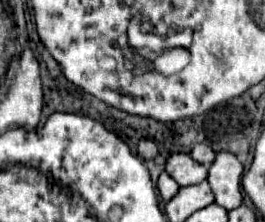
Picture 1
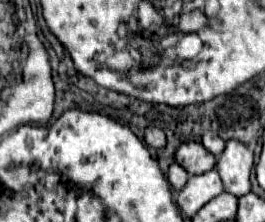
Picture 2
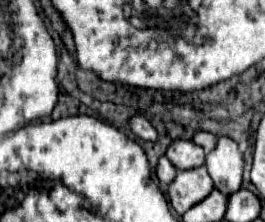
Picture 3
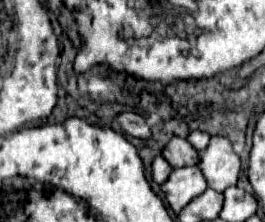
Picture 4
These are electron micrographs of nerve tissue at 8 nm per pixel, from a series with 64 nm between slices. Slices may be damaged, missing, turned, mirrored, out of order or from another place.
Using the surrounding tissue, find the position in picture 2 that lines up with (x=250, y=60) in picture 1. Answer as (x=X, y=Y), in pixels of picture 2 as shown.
(x=259, y=48)

